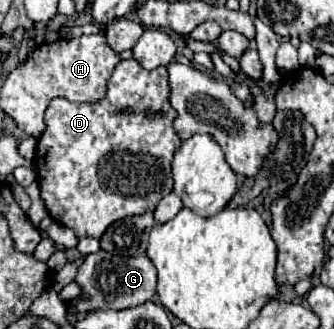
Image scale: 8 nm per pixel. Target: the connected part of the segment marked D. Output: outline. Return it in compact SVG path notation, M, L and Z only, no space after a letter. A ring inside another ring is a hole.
M135 59L119 61L103 99L95 103L71 103L67 99L53 99L45 111L47 129L39 137L33 167L41 189L41 201L53 221L71 227L77 237L101 237L105 229L123 217L153 211L159 201L173 191L171 161L181 147L171 123L175 109L169 105L167 69L157 67L145 71Z

